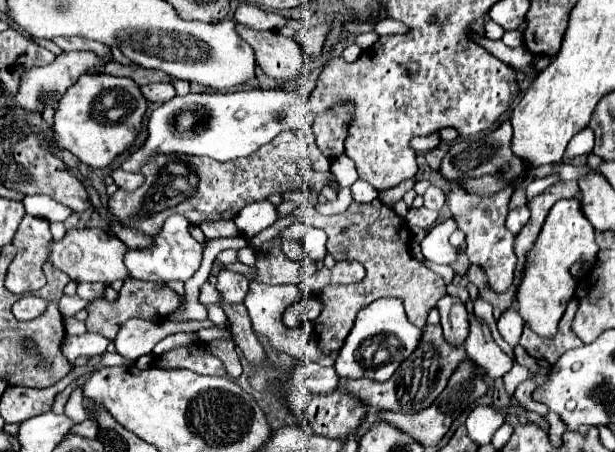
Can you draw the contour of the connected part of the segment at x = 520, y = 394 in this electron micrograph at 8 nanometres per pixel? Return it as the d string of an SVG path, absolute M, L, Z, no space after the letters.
M527 378L527 380L523 382L523 384L519 384L519 388L515 390L514 397L527 410L533 411L533 412L539 413L540 415L545 416L549 412L549 408L547 408L547 406L545 406L544 404L535 402L531 398L533 388L535 388L535 382Z

